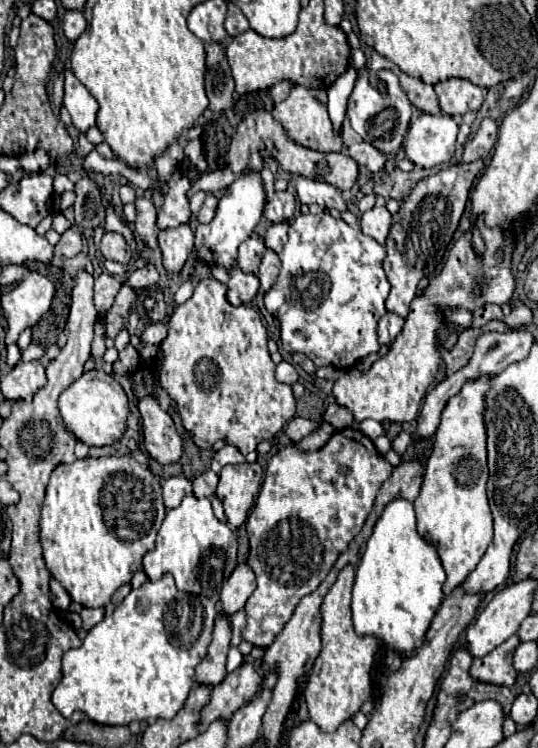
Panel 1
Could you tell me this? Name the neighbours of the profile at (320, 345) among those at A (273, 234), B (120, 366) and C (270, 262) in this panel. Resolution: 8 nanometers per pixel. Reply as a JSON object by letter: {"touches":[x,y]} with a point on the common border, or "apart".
{"A":{"touches":[285,240]},"B":"apart","C":{"touches":[278,273]}}

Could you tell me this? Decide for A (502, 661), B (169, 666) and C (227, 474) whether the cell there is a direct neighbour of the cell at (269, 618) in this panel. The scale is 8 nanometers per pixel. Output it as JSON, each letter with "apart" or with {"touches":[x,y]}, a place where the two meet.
{"A":"apart","B":"apart","C":{"touches":[256,497]}}

